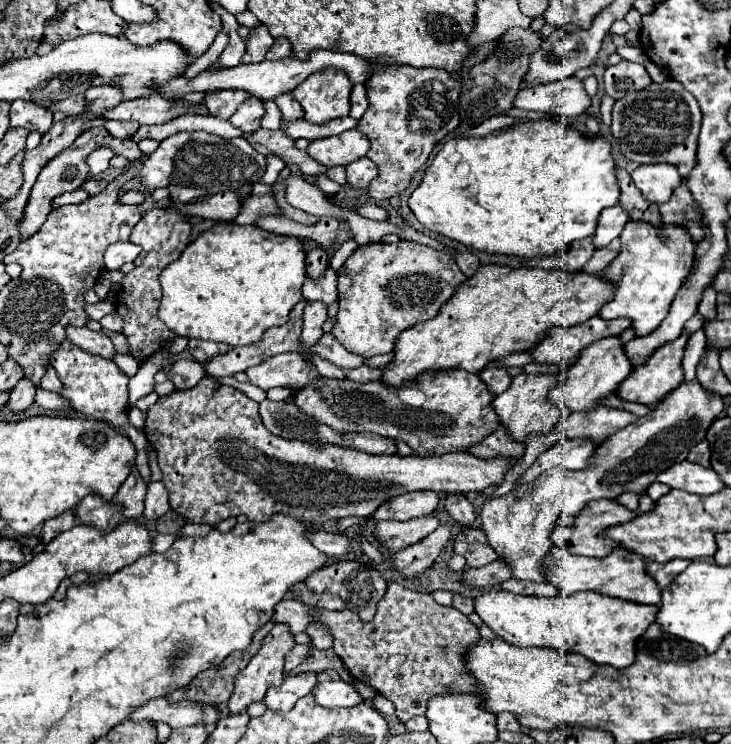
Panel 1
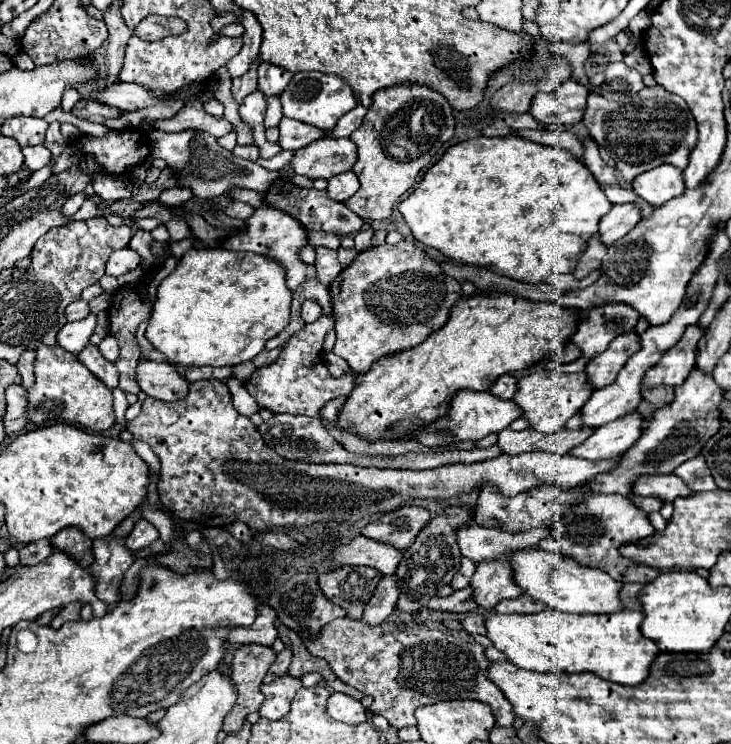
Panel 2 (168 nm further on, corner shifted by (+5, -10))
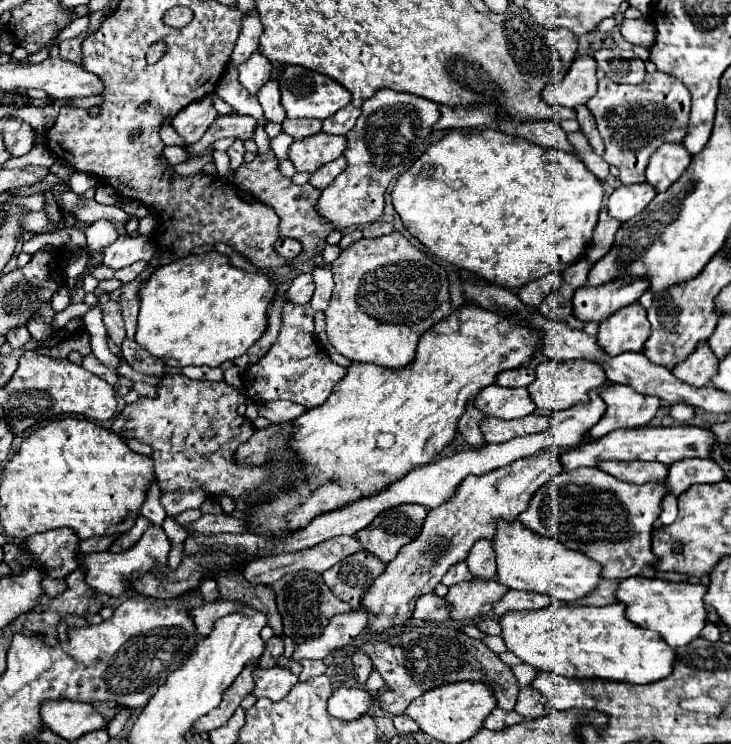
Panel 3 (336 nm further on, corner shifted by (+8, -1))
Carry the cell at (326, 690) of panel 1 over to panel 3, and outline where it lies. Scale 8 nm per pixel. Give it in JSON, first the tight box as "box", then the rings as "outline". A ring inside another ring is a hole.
{"box":[327,687,373,721],"outline":[[[339,687],[333,691],[327,709],[337,719],[355,721],[371,709],[373,701],[373,695],[361,687]]]}

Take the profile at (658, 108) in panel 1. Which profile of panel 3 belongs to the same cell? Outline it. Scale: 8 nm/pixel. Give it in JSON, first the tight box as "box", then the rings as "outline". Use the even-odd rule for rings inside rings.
{"box":[587,71,691,185],"outline":[[[655,71],[645,77],[643,83],[639,85],[621,85],[613,83],[611,79],[601,79],[597,95],[587,101],[587,107],[597,119],[599,133],[605,141],[605,153],[603,159],[609,165],[615,165],[619,169],[619,179],[623,185],[633,185],[643,181],[643,169],[649,163],[649,157],[663,145],[663,143],[675,143],[681,141],[687,133],[687,121],[689,121],[689,105],[691,97],[687,87],[661,71]],[[635,109],[645,109],[645,111],[657,111],[657,135],[647,143],[643,141],[643,135],[647,131],[647,125],[641,121],[639,111]]]}

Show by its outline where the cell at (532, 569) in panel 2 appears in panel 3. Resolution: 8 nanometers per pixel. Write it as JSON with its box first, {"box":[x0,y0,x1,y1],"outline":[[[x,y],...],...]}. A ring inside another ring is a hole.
{"box":[493,521,601,603],"outline":[[[497,521],[493,549],[497,555],[497,581],[509,589],[545,593],[557,601],[571,603],[591,593],[601,579],[599,565],[595,565],[595,561],[583,557],[583,553],[563,547],[551,537],[543,537],[531,529],[525,529],[521,521]]]}

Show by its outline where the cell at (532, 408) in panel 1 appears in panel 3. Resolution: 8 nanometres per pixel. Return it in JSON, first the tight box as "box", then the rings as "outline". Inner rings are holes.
{"box":[527,359,607,413],"outline":[[[569,359],[569,361],[559,361],[559,363],[557,361],[543,361],[535,371],[537,371],[537,377],[527,389],[529,389],[535,405],[539,409],[549,411],[549,413],[565,411],[573,405],[587,403],[589,391],[601,387],[607,381],[603,367],[599,363],[587,361],[587,359]]]}

